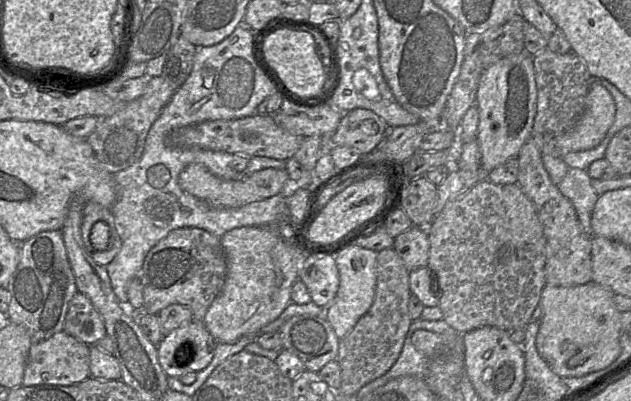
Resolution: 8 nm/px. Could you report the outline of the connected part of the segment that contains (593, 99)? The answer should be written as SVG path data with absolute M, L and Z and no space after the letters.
M593 79L579 121L570 131L555 138L556 153L562 156L595 148L606 136L615 120L615 114L612 95L598 79Z

